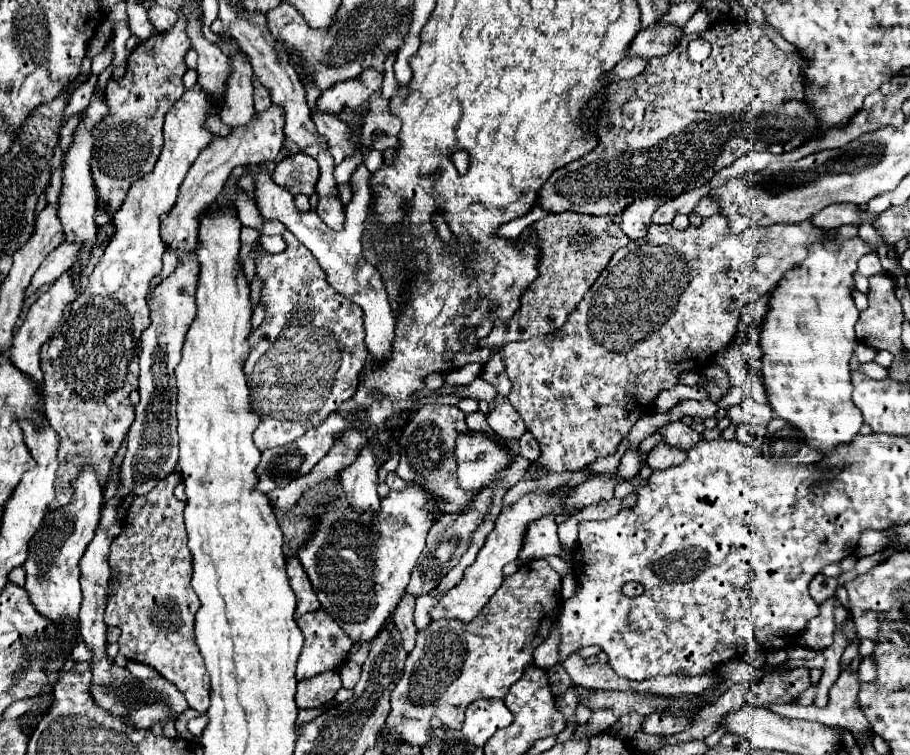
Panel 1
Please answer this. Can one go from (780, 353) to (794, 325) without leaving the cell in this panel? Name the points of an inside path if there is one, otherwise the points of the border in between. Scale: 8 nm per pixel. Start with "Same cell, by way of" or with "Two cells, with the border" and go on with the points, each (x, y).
Same cell, by way of (788, 339)

